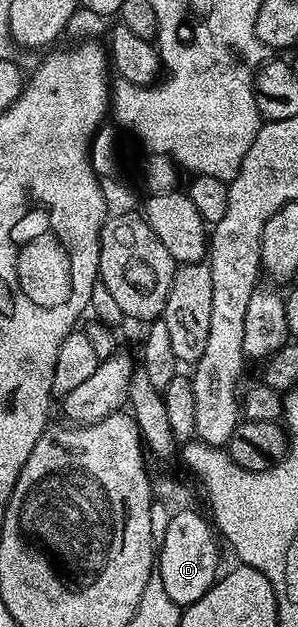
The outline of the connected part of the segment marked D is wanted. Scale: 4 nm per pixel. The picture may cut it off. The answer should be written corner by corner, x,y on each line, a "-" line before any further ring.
193,510
176,511
172,517
173,526
166,524
165,538
159,543
155,570
161,577
167,596
171,596
175,604
184,608
190,606
195,600
199,600
199,596
209,591
219,577
219,569
217,570
218,535
207,518
207,523
205,523
204,516
196,514

